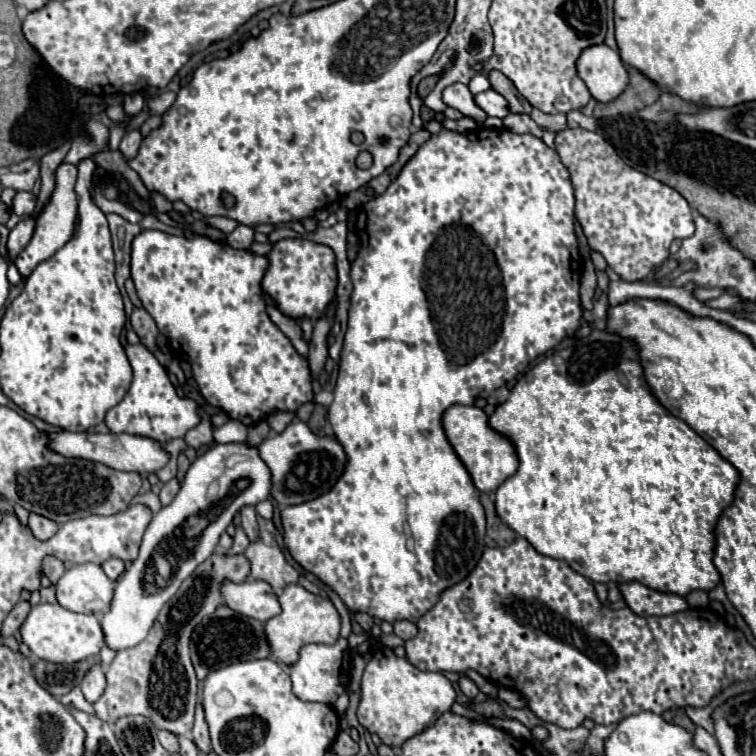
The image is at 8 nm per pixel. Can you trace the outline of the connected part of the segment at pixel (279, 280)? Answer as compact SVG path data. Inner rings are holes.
M281 240L269 252L269 268L263 278L263 288L287 316L307 316L317 320L325 312L329 300L335 298L335 284L335 256L327 246L319 246L309 240Z

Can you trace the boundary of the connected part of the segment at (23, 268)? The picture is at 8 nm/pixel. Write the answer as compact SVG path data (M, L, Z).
M61 162L55 170L55 188L49 196L49 202L41 210L41 214L35 218L35 232L27 244L27 248L15 258L15 266L23 276L29 276L31 270L53 256L65 242L73 238L73 228L75 228L75 218L77 218L77 194L75 194L75 180L77 180L77 166L69 162Z

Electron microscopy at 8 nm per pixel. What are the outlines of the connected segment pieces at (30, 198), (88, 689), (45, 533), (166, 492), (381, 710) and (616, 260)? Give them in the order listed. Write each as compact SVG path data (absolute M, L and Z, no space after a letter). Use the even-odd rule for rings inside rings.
M17 192L11 204L11 212L17 216L29 216L35 208L35 196L31 192Z
M93 666L81 682L81 690L83 690L85 700L89 704L95 704L95 700L99 700L99 696L103 694L105 686L107 686L107 682L105 682L105 674L103 674L101 666Z
M29 514L29 528L37 540L49 540L59 530L59 526L53 520L47 520L37 514Z
M173 478L173 480L169 480L163 488L161 488L161 492L159 492L159 498L161 498L161 504L163 506L167 506L173 498L175 498L175 494L179 492L179 480L177 478Z
M379 648L373 652L361 678L357 720L369 734L377 734L383 744L395 748L435 724L453 702L455 688L441 672L423 672L407 658L399 658L391 648Z
M581 128L561 130L555 136L555 152L569 170L575 190L575 218L579 220L589 246L597 250L607 260L611 270L617 272L623 280L647 278L651 270L669 256L669 246L673 238L693 236L693 210L687 200L663 182L627 166L623 158L615 152L615 148L599 134Z

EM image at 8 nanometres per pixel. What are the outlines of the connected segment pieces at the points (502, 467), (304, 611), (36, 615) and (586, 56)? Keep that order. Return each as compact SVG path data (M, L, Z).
M453 404L443 412L443 430L453 446L455 454L461 458L463 466L473 478L473 484L481 492L493 492L499 488L503 480L507 480L511 474L517 470L517 456L507 438L497 434L489 424L487 424L487 414L477 408L477 406L461 406Z
M289 584L279 596L279 604L281 604L281 614L265 622L267 644L271 644L271 656L279 664L283 666L295 664L295 660L299 660L299 648L303 648L303 644L311 642L335 644L335 640L339 638L341 620L327 596L315 596L299 584Z
M59 604L33 606L21 626L21 638L37 658L55 664L73 664L89 656L97 656L99 650L105 646L103 628L97 616L77 614L61 608Z
M607 44L585 48L577 60L577 74L597 102L615 100L627 86L627 70Z

